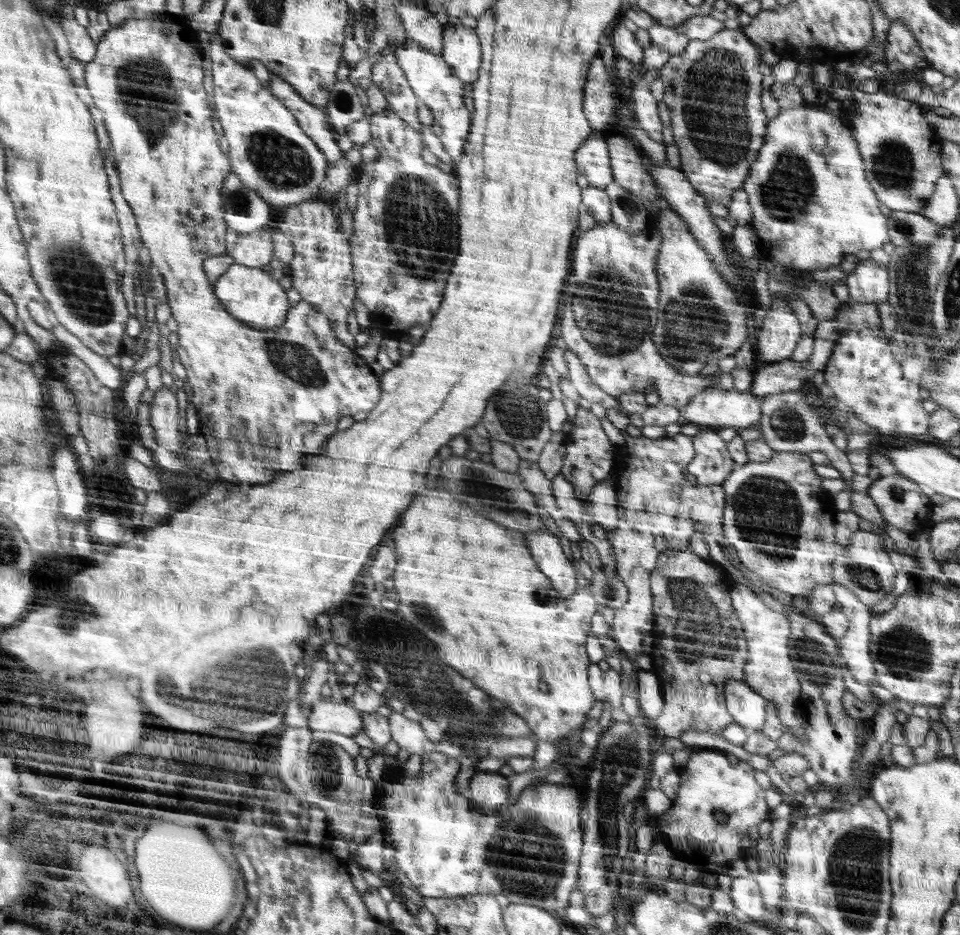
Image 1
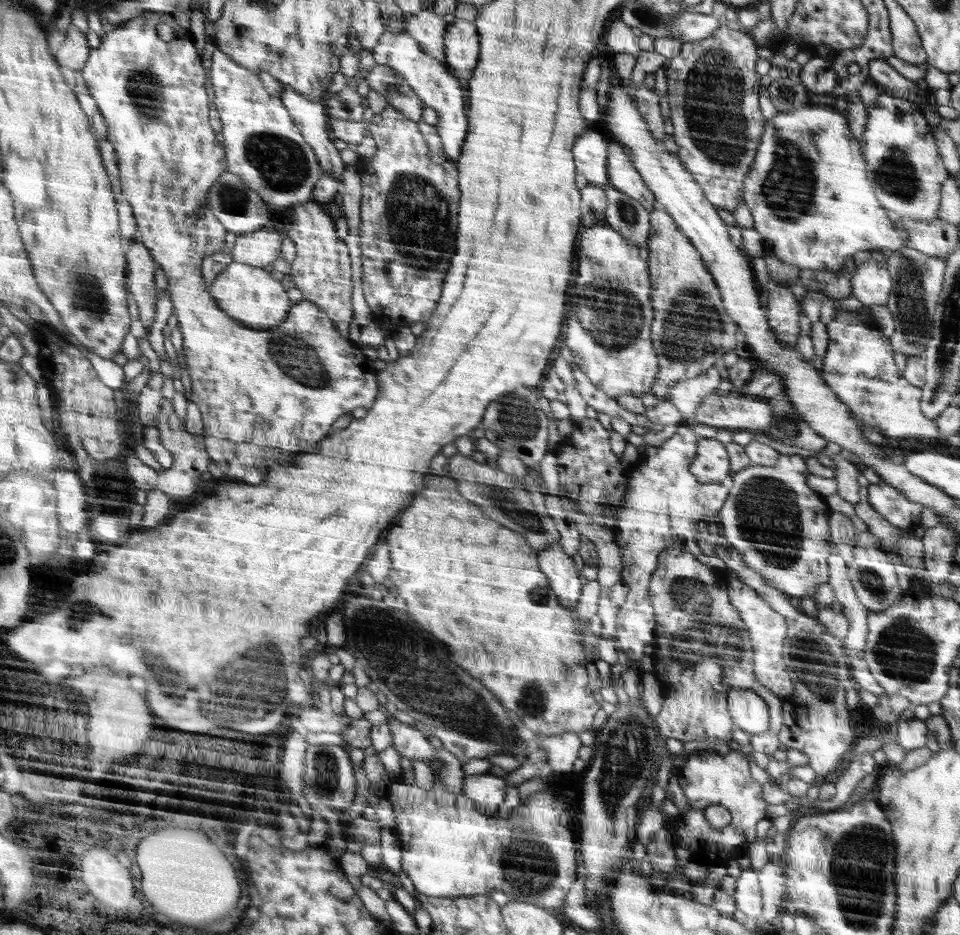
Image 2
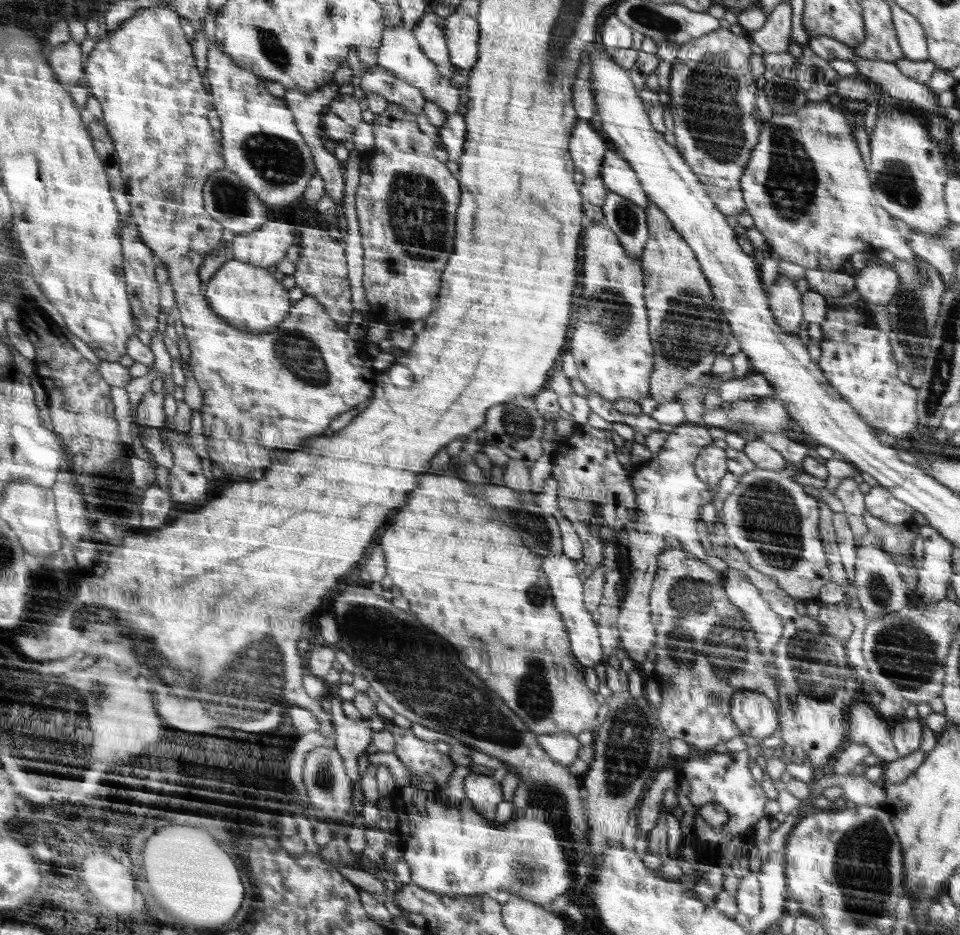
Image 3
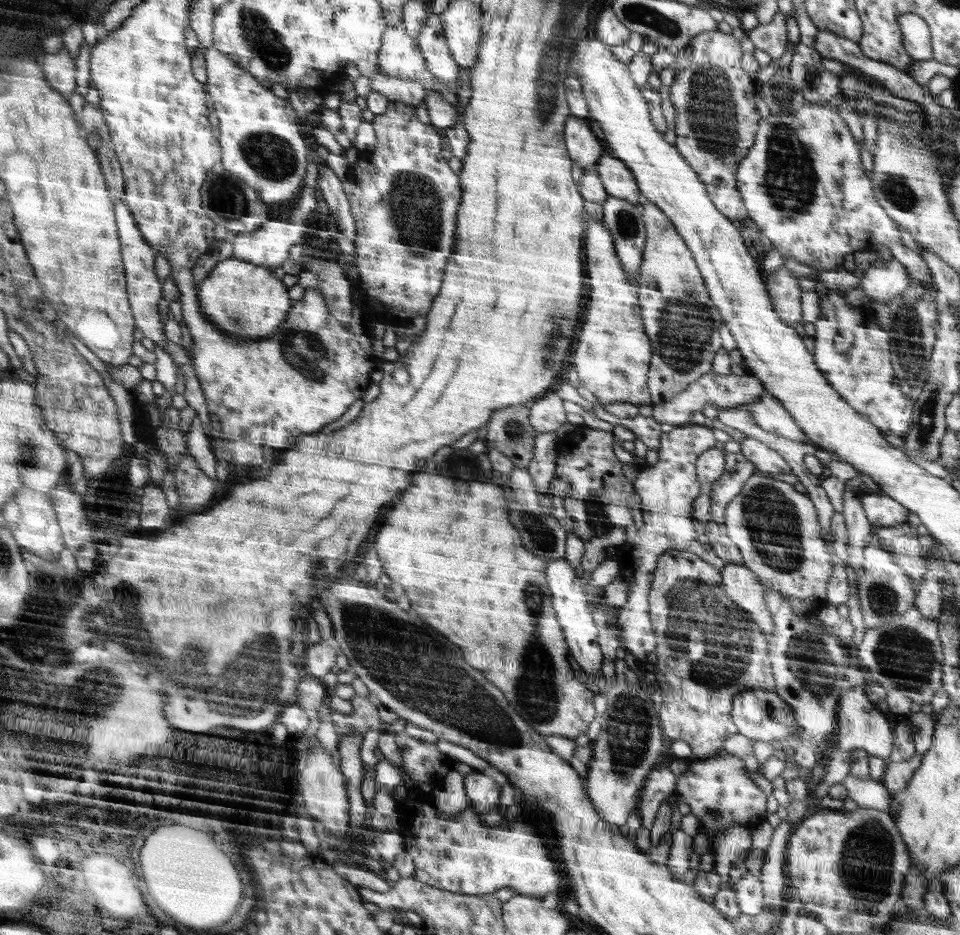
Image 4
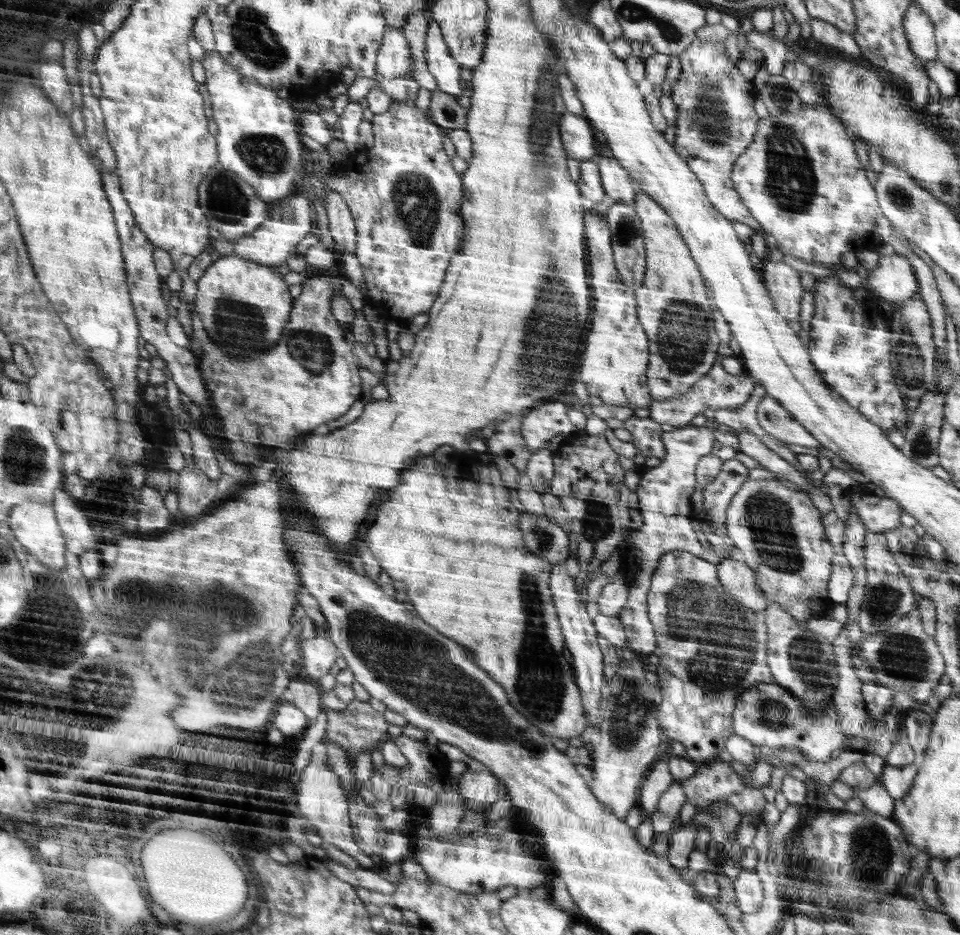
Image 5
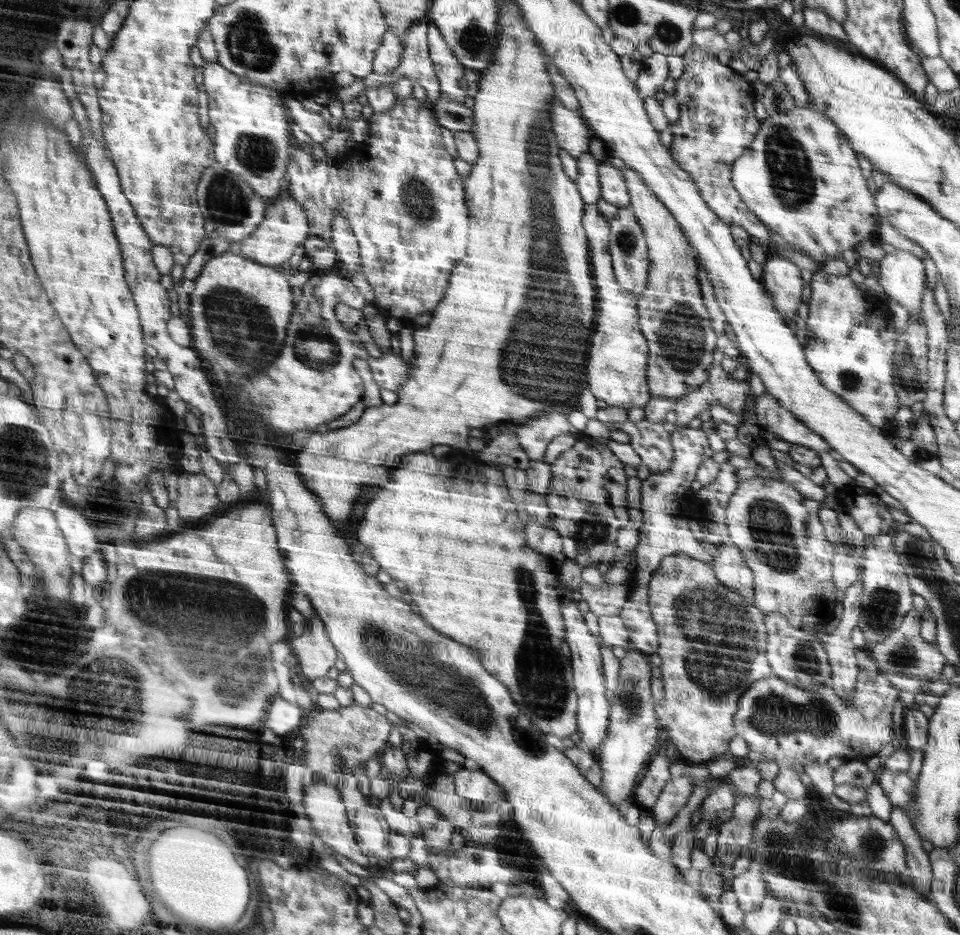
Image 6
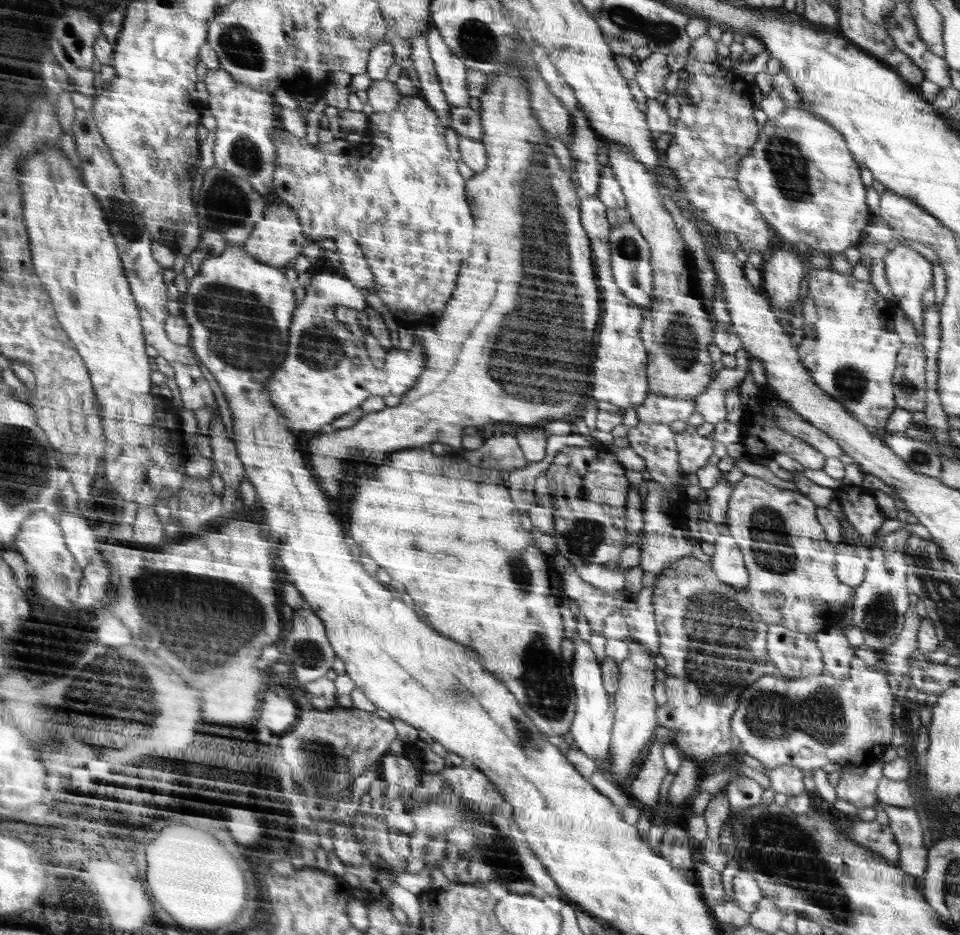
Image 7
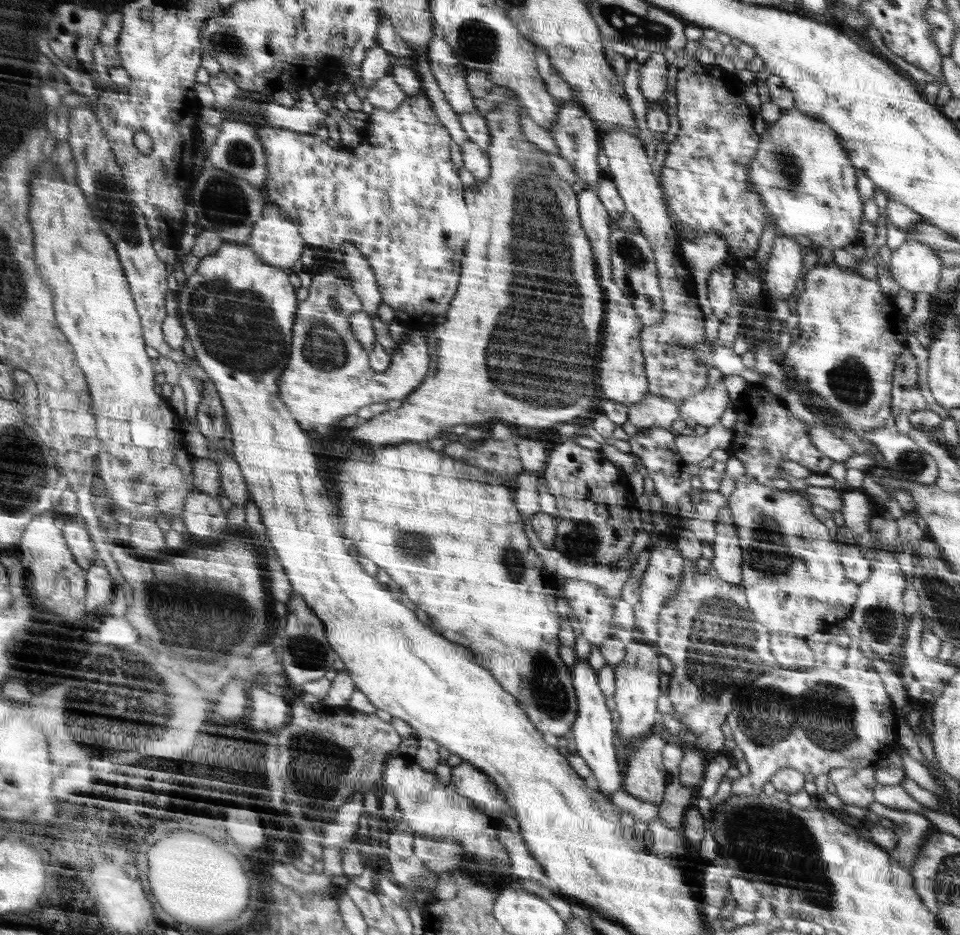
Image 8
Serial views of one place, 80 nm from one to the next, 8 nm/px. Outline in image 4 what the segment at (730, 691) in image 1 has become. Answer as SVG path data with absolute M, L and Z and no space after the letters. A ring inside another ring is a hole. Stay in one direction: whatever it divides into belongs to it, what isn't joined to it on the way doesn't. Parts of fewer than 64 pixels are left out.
M752 688L746 692L740 692L732 700L730 708L732 724L736 724L736 734L746 736L751 742L762 741L769 743L773 740L784 742L796 736L798 724L794 720L794 712L774 691Z

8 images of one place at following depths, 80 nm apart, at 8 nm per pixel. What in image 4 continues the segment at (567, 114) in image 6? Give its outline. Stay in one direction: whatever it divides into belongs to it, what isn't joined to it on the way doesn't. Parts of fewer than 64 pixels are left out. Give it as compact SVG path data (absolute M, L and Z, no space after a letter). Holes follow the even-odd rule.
M571 116L566 124L566 145L571 159L577 162L584 170L590 167L595 168L597 160L602 156L604 151L606 151L603 139L595 131L591 120L574 116Z

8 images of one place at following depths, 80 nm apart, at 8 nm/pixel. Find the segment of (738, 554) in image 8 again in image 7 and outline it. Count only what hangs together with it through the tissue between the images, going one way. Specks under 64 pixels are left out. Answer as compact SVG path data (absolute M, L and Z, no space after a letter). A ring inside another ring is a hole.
M726 524L721 526L721 536L714 543L710 565L723 583L740 590L748 588L750 575L743 561L743 553Z

